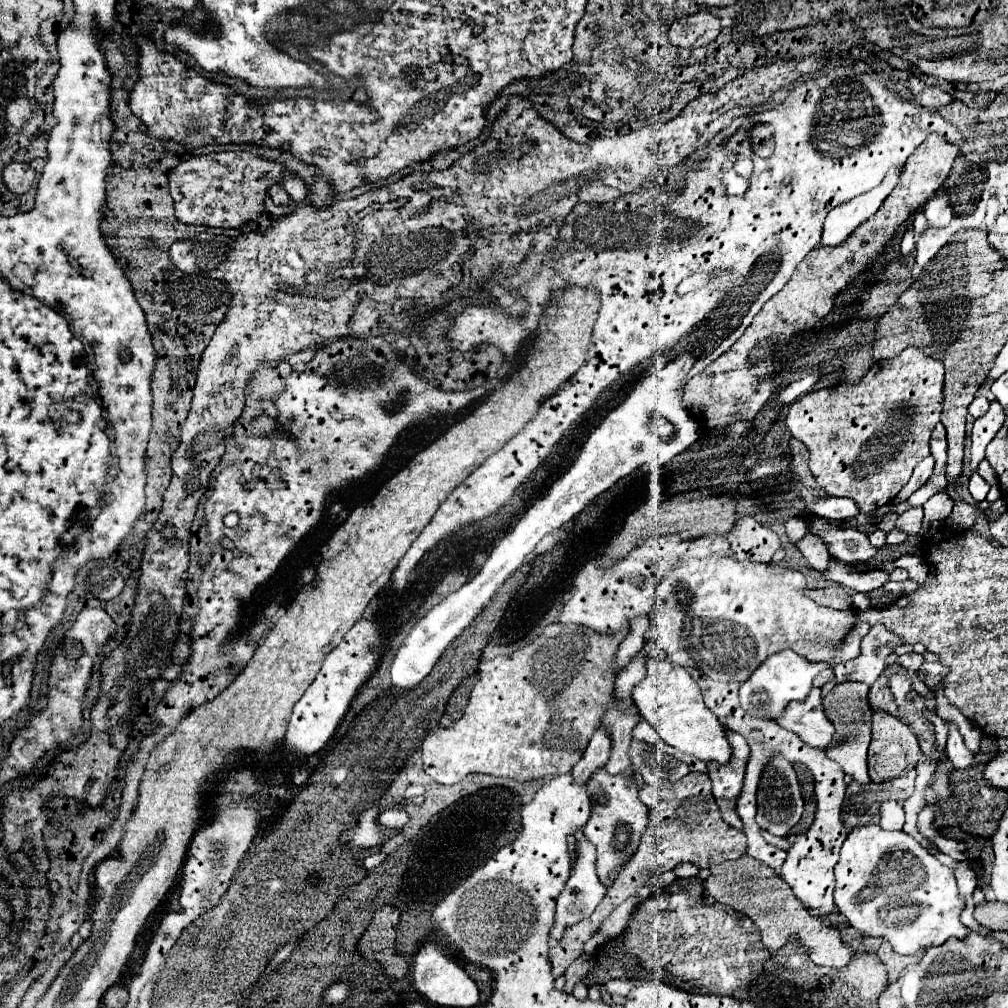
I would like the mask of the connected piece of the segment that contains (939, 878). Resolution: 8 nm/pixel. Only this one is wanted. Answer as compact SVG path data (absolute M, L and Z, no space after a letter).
M878 825L852 829L842 845L834 875L834 903L848 925L864 937L890 941L900 955L916 955L950 937L964 939L970 933L960 921L966 901L958 895L954 873L904 831L884 831Z

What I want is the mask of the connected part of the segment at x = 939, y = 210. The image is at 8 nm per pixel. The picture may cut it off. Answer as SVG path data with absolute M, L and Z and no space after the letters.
M934 197L934 199L930 199L926 203L924 215L928 219L928 225L936 227L936 229L946 227L952 221L952 209L950 209L950 205L944 199L938 199L938 197Z

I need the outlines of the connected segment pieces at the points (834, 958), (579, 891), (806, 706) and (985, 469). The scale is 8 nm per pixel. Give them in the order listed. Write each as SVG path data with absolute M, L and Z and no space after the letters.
M742 855L736 861L712 865L710 871L712 875L706 879L704 897L712 897L714 903L728 905L750 917L760 927L762 943L770 953L776 953L786 941L796 937L804 947L810 949L810 957L816 965L844 967L850 963L852 949L842 943L838 931L834 927L824 925L820 917L810 915L800 903L800 899L792 893L792 889L766 863L760 863L750 855Z
M576 831L574 837L580 843L580 855L556 905L556 923L564 927L586 919L606 895L606 887L594 869L594 847L584 839L582 831Z
M814 687L804 703L790 703L778 725L796 733L810 747L824 749L834 739L834 727L822 709L822 691Z
M984 459L980 465L978 465L977 472L980 473L980 477L984 477L990 485L996 485L998 483L998 477L996 477L996 473L994 473L994 469L990 467L990 463Z

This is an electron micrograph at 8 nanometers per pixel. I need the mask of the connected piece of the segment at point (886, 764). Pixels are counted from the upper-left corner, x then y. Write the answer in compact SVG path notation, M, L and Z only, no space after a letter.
M874 711L874 719L872 719L872 743L868 749L868 771L870 771L870 779L874 783L880 781L890 781L896 777L906 775L910 769L916 767L916 763L920 761L922 751L918 747L916 737L912 735L912 731L894 715L886 713L886 711Z

